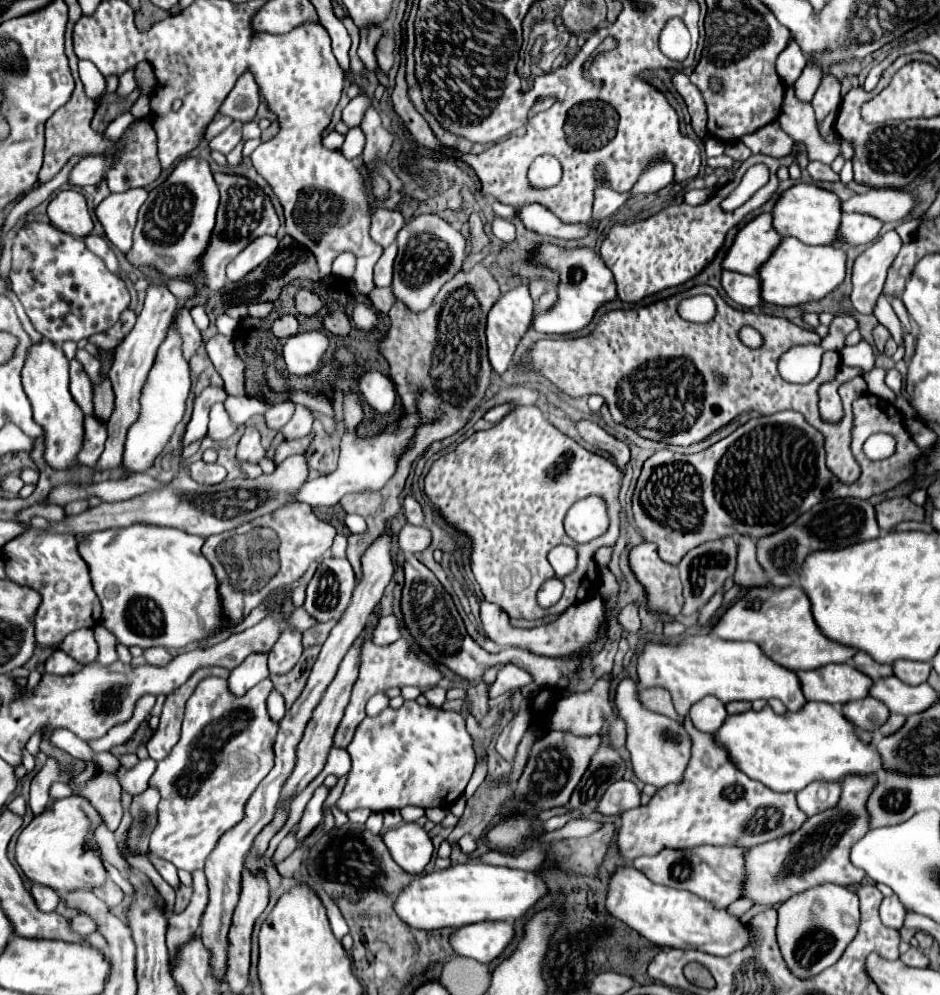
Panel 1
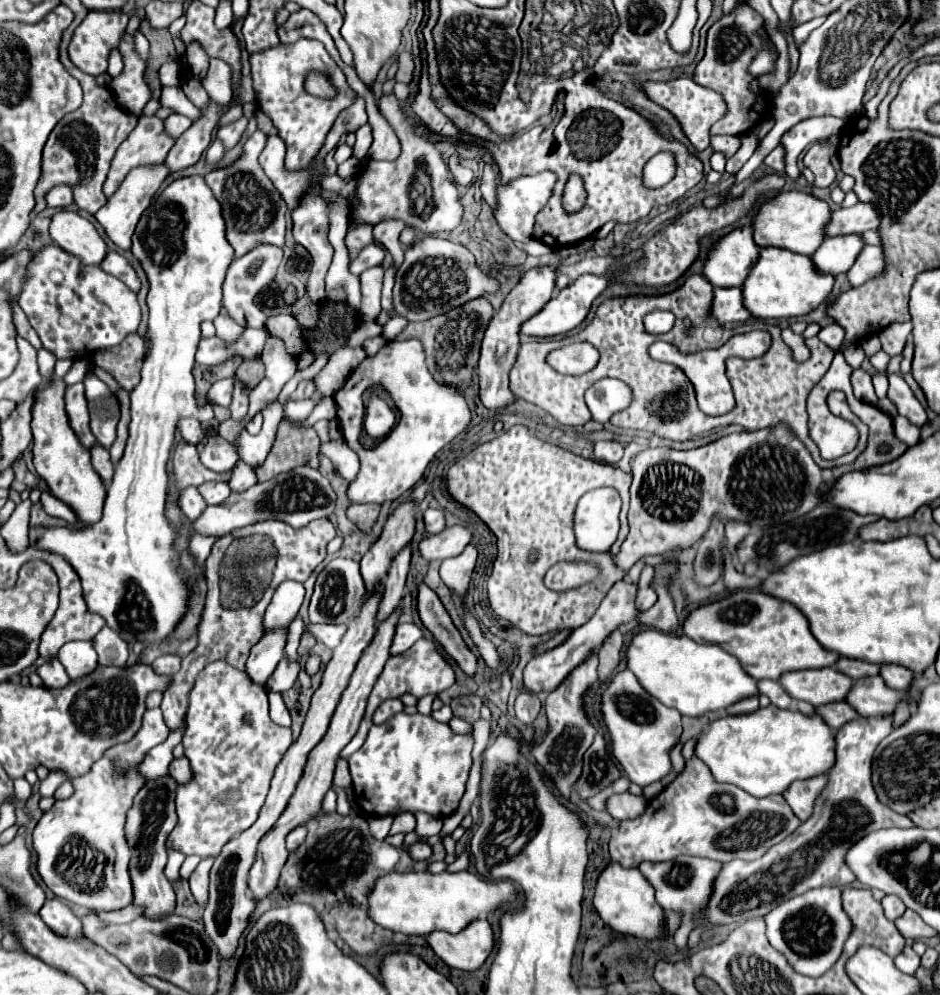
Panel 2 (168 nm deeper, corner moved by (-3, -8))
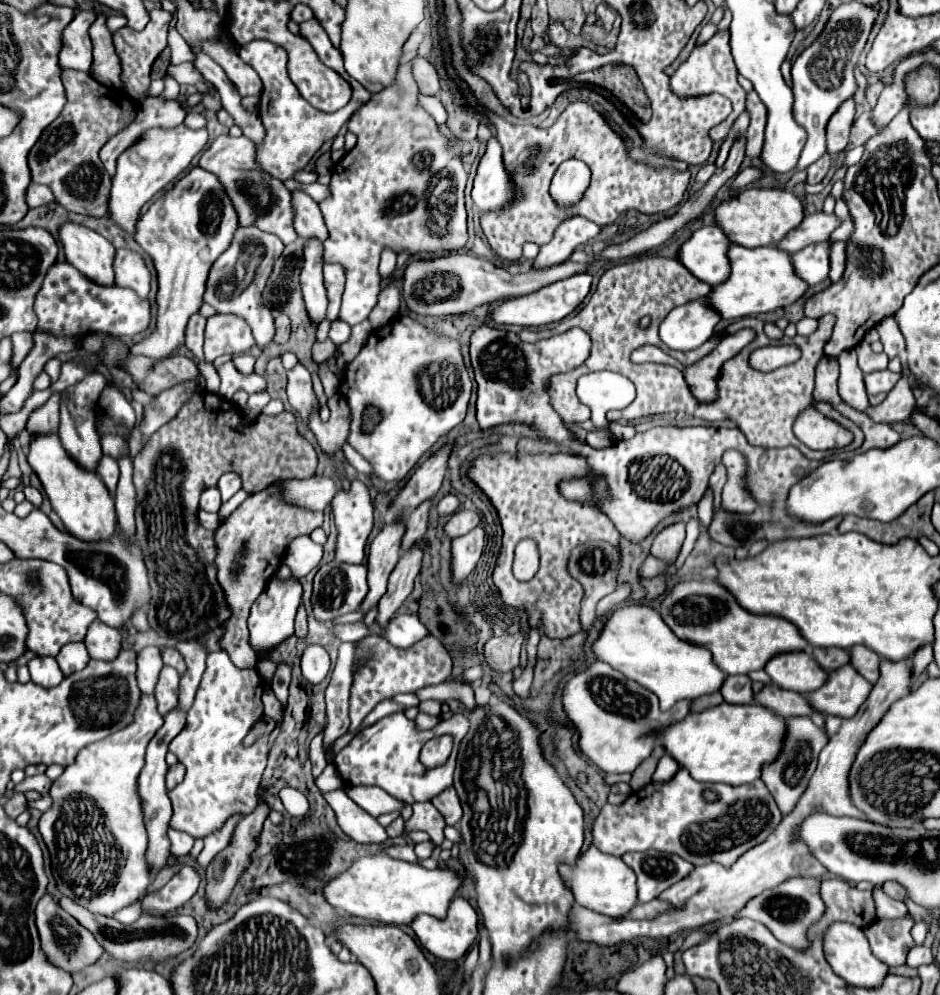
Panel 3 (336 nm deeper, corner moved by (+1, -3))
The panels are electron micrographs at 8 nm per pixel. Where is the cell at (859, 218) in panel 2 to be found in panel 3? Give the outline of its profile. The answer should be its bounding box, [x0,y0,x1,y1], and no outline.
[776,212,840,254]

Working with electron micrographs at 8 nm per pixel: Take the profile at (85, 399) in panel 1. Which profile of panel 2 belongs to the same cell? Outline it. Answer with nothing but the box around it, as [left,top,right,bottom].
[66,383,94,447]

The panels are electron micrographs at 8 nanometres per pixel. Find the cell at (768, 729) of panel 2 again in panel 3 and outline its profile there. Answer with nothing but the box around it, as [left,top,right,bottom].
[656,704,784,786]

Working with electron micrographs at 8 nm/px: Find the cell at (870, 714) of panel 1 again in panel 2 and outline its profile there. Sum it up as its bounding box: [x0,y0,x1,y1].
[816,701,860,731]

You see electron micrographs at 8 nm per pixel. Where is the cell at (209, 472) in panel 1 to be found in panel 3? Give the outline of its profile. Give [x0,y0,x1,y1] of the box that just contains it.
[200,486,222,512]

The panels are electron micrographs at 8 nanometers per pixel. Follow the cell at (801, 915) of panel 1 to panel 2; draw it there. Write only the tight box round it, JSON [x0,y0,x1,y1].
[764,887,852,977]

